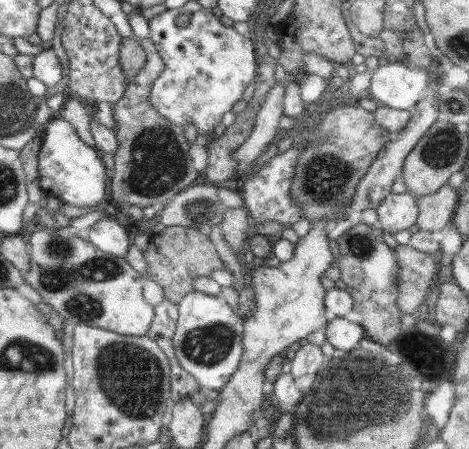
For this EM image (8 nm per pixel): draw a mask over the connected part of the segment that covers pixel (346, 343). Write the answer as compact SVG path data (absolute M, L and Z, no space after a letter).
M329 316L325 330L326 341L335 349L346 352L356 349L365 335L361 324L350 322L345 317Z

